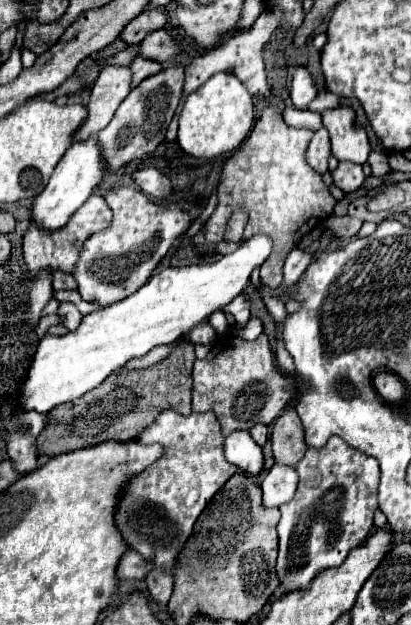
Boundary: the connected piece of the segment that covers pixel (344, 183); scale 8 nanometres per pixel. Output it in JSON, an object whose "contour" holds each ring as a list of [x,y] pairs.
{"contour":[[[340,162],[336,166],[336,170],[332,170],[332,178],[334,178],[334,184],[342,192],[354,192],[354,190],[358,190],[362,186],[366,176],[362,172],[362,166],[350,164],[350,162]]]}

